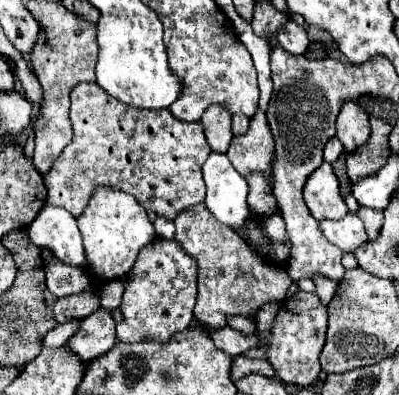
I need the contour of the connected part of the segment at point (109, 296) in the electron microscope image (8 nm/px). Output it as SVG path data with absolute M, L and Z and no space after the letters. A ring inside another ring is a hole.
M120 278L116 282L108 282L102 290L100 290L100 306L106 310L114 310L120 306L122 300L122 292L126 286L126 278Z

